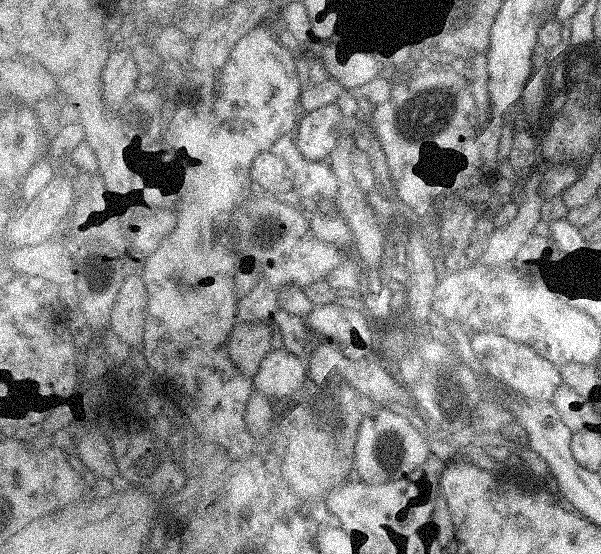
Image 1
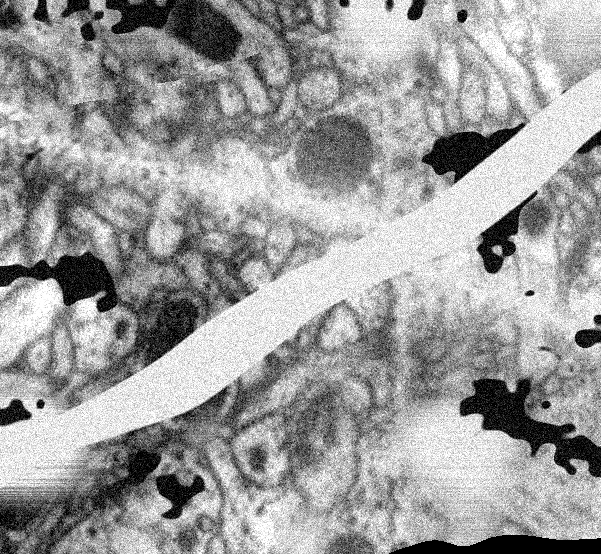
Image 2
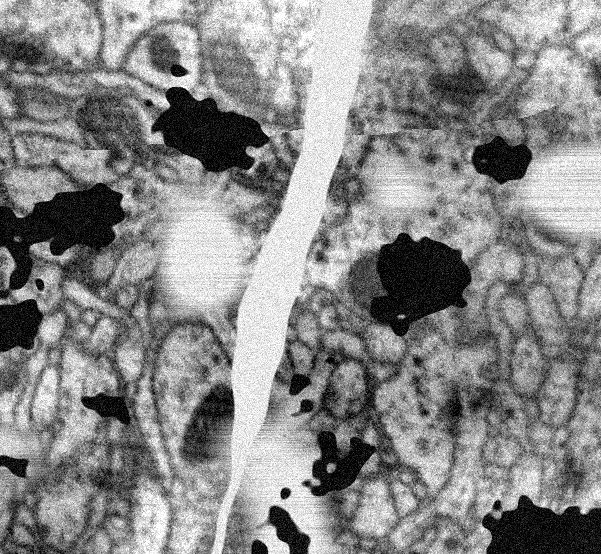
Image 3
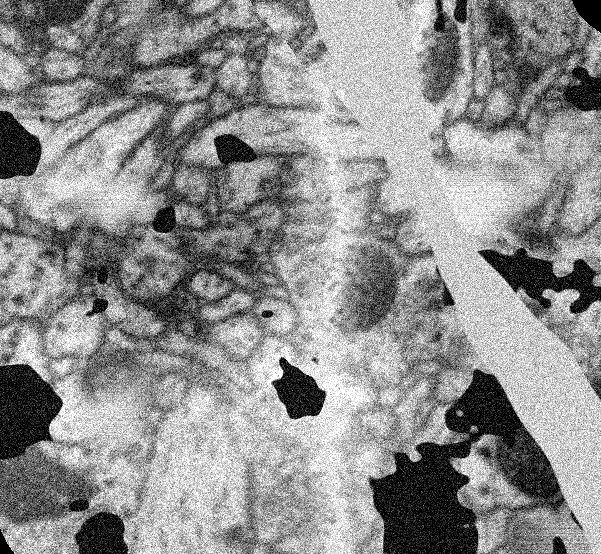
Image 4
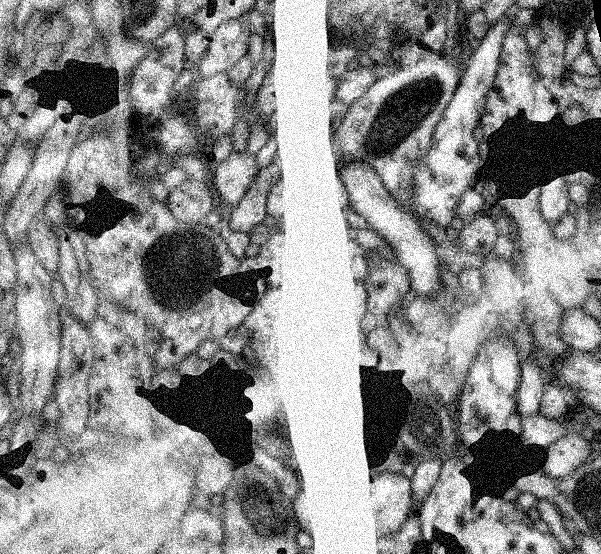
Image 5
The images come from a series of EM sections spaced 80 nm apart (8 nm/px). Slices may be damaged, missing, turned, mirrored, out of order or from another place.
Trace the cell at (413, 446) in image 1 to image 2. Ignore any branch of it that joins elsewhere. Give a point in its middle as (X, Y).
(259, 450)

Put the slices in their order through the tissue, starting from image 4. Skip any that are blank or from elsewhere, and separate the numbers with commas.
4, 5, 2, 3, 1

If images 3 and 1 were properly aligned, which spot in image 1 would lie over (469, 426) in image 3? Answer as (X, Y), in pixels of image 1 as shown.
(206, 76)

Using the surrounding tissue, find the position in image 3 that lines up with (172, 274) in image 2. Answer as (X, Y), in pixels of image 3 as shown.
(177, 185)

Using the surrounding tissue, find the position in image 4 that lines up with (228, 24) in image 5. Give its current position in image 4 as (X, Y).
(574, 116)

